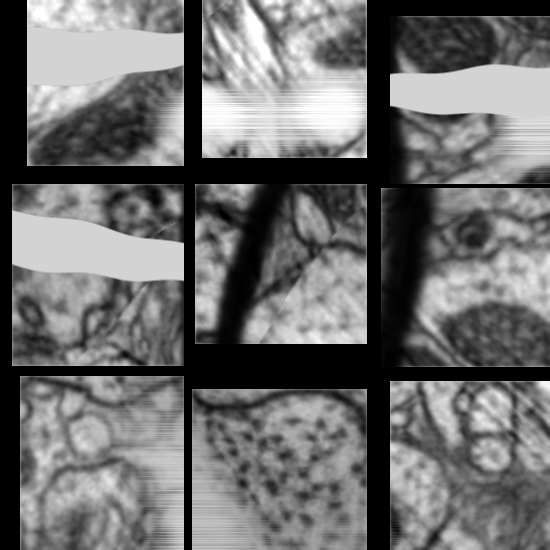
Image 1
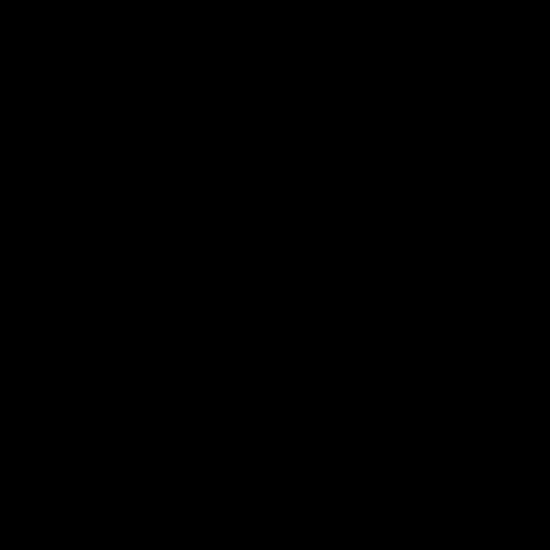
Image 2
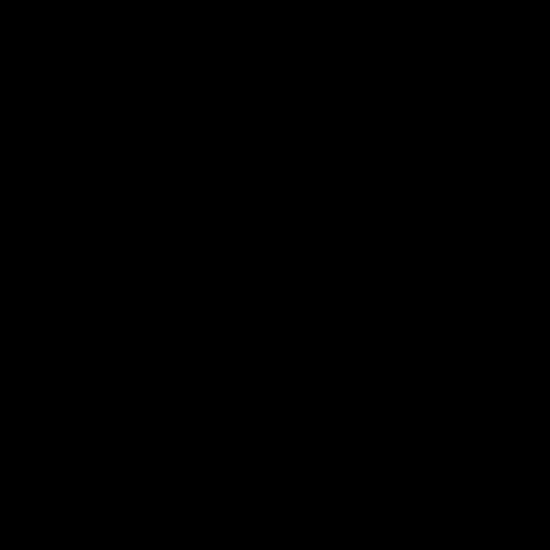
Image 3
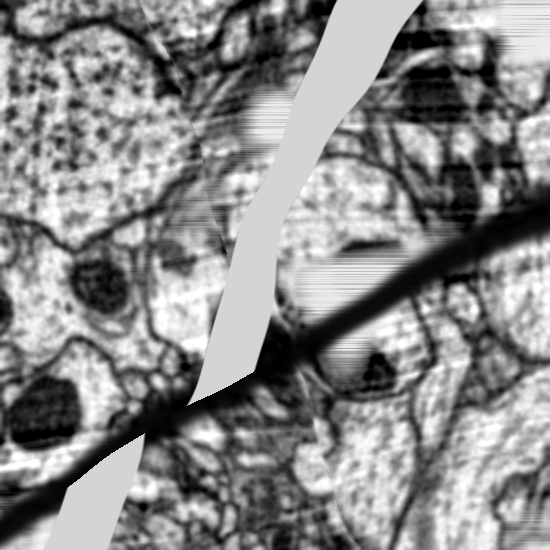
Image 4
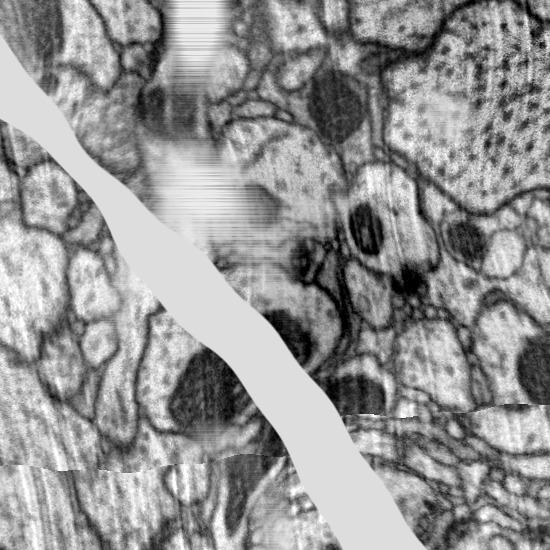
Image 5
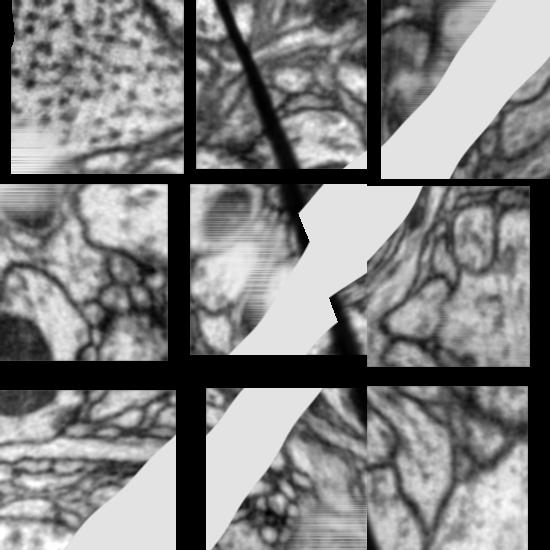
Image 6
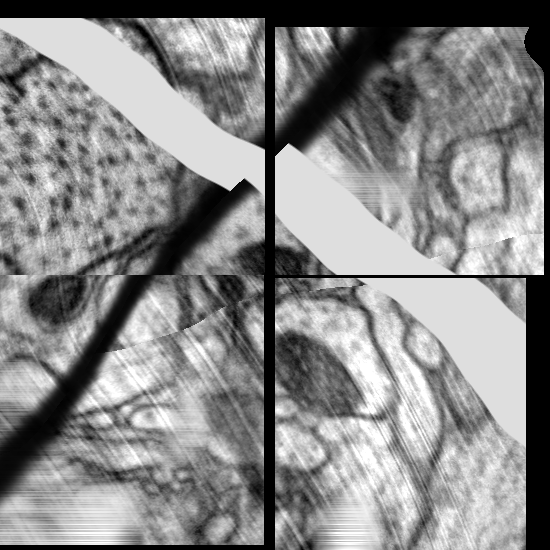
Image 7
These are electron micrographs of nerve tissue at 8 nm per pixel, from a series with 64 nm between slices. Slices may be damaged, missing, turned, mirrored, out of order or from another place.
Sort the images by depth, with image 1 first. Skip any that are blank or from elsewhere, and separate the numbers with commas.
1, 5, 7, 6, 4

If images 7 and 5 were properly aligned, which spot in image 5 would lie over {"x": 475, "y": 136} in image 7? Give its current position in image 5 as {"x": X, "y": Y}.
{"x": 49, "y": 170}

